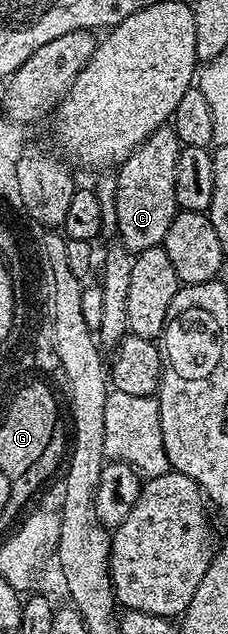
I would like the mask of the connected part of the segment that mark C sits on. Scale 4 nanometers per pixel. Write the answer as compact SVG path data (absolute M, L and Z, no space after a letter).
M172 125L161 126L139 148L127 156L127 160L122 162L116 171L118 180L117 190L117 210L118 210L118 230L116 237L120 245L126 246L130 254L136 256L141 254L147 248L155 248L162 245L167 236L167 228L171 228L171 220L175 220L179 209L175 200L175 164L179 164L179 156L183 147Z

